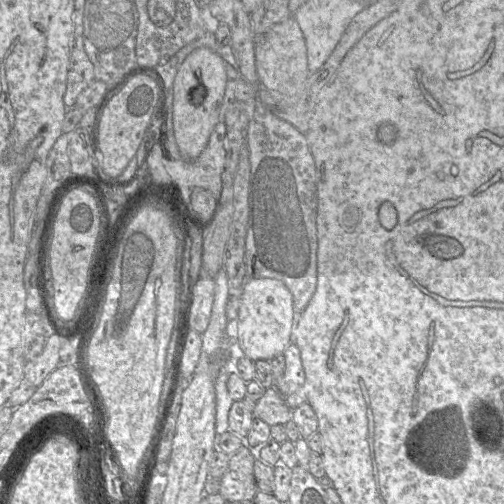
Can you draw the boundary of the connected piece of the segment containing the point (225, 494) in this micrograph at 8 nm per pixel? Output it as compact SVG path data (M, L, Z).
M247 445L230 455L228 468L220 479L219 494L226 502L252 500L259 491L254 478L254 450Z

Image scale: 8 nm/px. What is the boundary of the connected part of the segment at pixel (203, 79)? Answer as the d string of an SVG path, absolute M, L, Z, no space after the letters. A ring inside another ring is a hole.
M208 48L192 51L178 69L173 83L173 128L181 155L187 160L196 160L205 150L210 135L219 123L219 112L227 85L225 61Z

